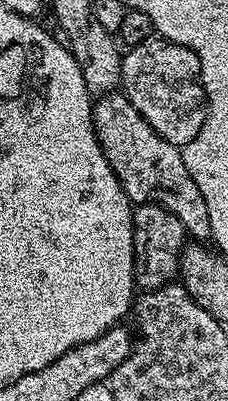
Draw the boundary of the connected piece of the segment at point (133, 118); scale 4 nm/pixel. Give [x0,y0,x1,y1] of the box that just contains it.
[92,90,209,240]

